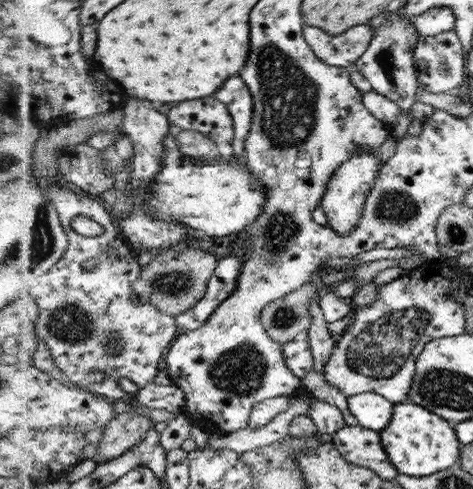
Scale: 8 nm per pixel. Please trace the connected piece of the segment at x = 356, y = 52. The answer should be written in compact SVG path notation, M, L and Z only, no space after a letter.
M360 25L340 35L330 35L319 27L305 26L304 39L324 63L350 68L366 53L374 37L368 26Z

